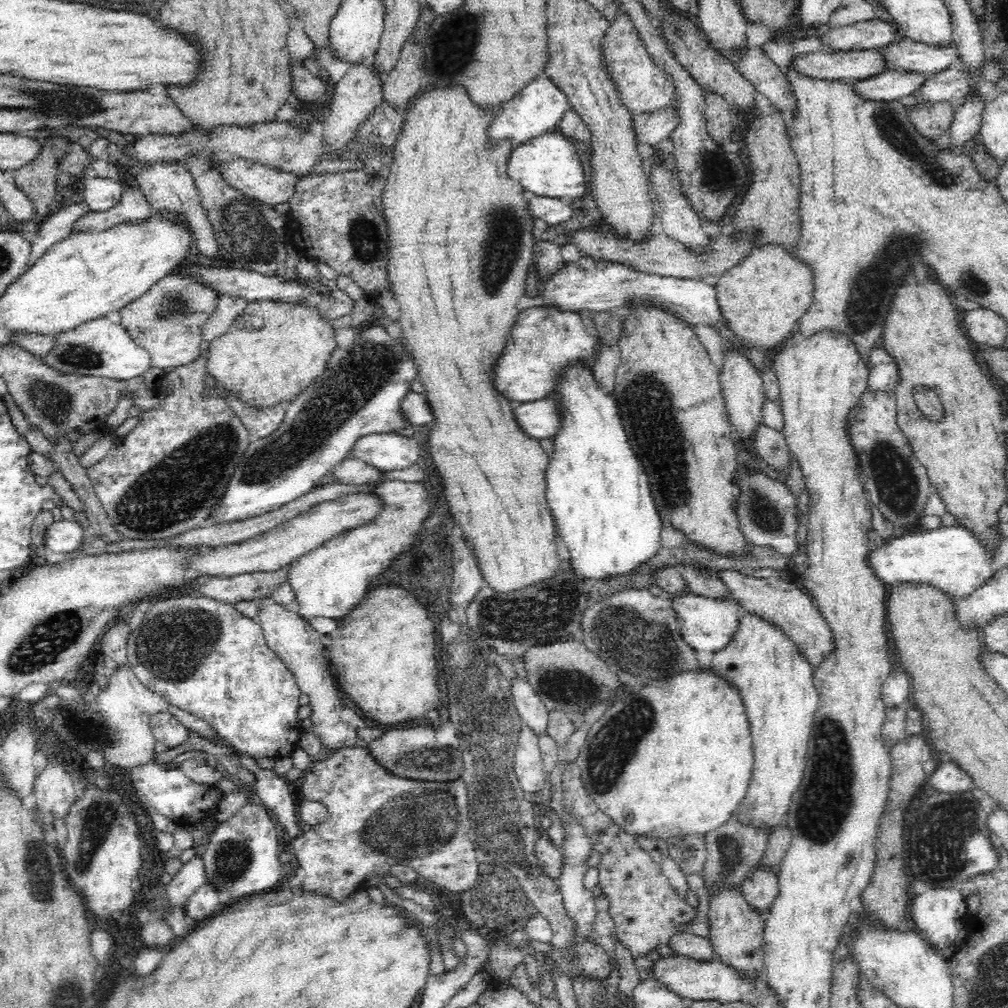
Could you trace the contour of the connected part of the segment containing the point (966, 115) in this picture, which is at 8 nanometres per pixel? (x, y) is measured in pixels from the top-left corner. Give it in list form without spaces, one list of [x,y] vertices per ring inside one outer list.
[[[971,98],[956,110],[956,117],[951,124],[950,143],[956,147],[967,147],[978,134],[981,125],[981,108],[984,99]]]

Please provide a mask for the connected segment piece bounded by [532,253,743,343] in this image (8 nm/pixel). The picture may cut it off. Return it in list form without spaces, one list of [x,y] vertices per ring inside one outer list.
[[[582,253],[578,260],[566,260],[560,268],[556,268],[548,276],[542,277],[536,288],[536,294],[532,296],[532,298],[540,298],[542,307],[555,308],[560,312],[572,313],[579,313],[581,310],[610,310],[614,306],[622,307],[634,297],[665,304],[666,307],[670,307],[678,311],[680,315],[684,315],[696,326],[714,326],[722,337],[725,337],[728,341],[731,340],[732,343],[743,342],[743,337],[731,330],[730,321],[726,319],[722,307],[718,304],[718,293],[714,279],[686,279],[678,276],[660,276],[658,274],[644,273],[634,268],[628,268],[627,265],[622,263],[616,264],[616,261],[613,260]]]

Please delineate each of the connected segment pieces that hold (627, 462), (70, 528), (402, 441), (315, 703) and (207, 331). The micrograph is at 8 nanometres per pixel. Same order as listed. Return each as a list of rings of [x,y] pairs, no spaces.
[[[576,359],[567,362],[558,368],[555,373],[555,379],[551,385],[548,396],[554,399],[555,410],[557,410],[557,416],[559,417],[559,425],[557,426],[556,432],[552,437],[552,454],[549,456],[549,463],[547,464],[546,471],[546,483],[548,486],[548,497],[549,505],[552,507],[554,517],[556,517],[556,524],[558,525],[558,533],[562,536],[566,549],[570,553],[570,559],[574,569],[578,573],[591,578],[595,582],[598,582],[600,577],[604,575],[613,575],[614,573],[625,573],[628,569],[635,567],[637,564],[644,562],[647,558],[650,558],[660,548],[660,527],[663,521],[658,511],[658,505],[654,500],[653,488],[650,483],[648,473],[642,466],[642,462],[638,460],[638,454],[634,452],[632,443],[630,443],[629,432],[626,432],[625,421],[622,420],[622,411],[620,403],[618,403],[618,397],[614,395],[614,391],[606,388],[606,385],[602,385],[602,379],[598,379],[595,372],[594,363],[585,361],[582,359]]]
[[[53,520],[43,532],[43,546],[52,552],[70,552],[79,547],[84,532],[74,520]]]
[[[367,434],[355,440],[348,452],[380,471],[402,470],[418,460],[420,446],[405,435]]]
[[[271,594],[257,598],[259,609],[258,621],[262,627],[266,641],[285,660],[288,668],[294,672],[302,693],[310,697],[312,706],[312,731],[321,742],[324,751],[335,751],[342,746],[355,746],[358,740],[356,728],[348,723],[343,723],[340,712],[344,705],[339,698],[337,682],[330,674],[330,663],[324,651],[324,644],[320,640],[322,634],[318,633],[300,613],[288,608],[288,605],[278,602]]]
[[[221,295],[213,315],[203,324],[203,341],[200,343],[199,354],[207,357],[210,342],[222,336],[230,328],[235,316],[242,314],[248,304],[242,296]]]

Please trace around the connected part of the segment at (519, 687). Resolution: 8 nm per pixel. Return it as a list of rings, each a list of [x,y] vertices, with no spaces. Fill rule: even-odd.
[[[514,676],[510,679],[511,694],[517,711],[536,734],[546,731],[548,709],[545,708],[541,697],[534,691],[527,678]]]

